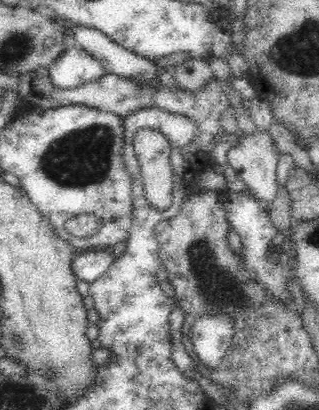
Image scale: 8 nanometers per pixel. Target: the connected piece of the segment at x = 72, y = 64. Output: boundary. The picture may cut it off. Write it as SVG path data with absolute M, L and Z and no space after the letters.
M68 45L47 68L50 82L57 90L77 89L83 83L97 81L106 74L96 59L73 45Z

